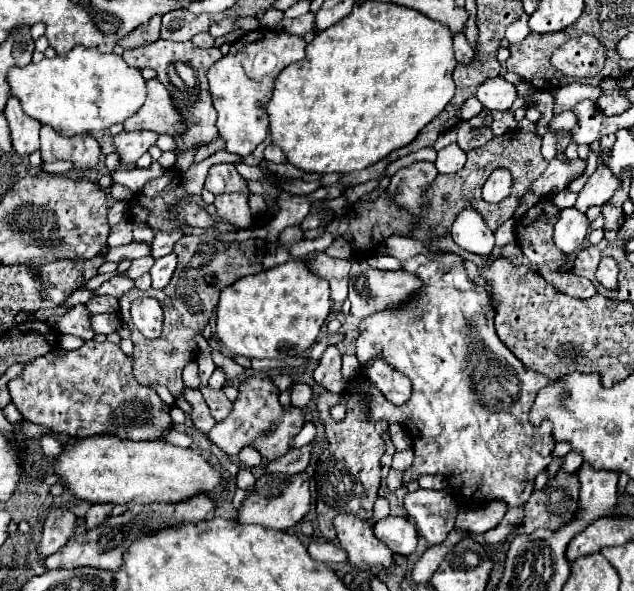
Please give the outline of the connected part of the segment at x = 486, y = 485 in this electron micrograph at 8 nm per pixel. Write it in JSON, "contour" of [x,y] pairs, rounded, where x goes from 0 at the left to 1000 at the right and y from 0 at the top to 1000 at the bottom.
{"contour":[[[688,426],[685,437],[669,430],[650,433],[634,447],[637,460],[659,467],[666,484],[640,511],[625,521],[612,521],[584,531],[568,545],[568,572],[562,575],[565,613],[584,613],[603,606],[631,633],[650,643],[650,673],[640,687],[621,687],[585,653],[549,651],[547,660],[565,663],[580,677],[585,714],[612,711],[615,717],[637,717],[653,741],[659,741],[659,768],[653,785],[637,799],[634,819],[644,822],[666,802],[697,802],[710,816],[713,836],[726,856],[751,856],[754,849],[773,849],[779,843],[801,853],[801,866],[792,883],[767,900],[767,920],[789,920],[804,904],[808,890],[826,876],[826,853],[839,836],[842,809],[871,782],[868,765],[874,758],[872,719],[858,711],[849,728],[833,714],[833,697],[852,657],[868,643],[842,626],[830,626],[826,616],[789,579],[779,558],[779,525],[767,487],[741,477],[732,457],[729,437],[707,426]]]}

